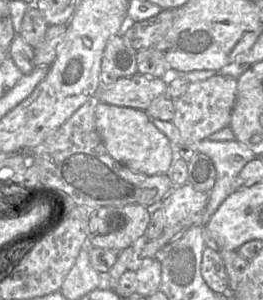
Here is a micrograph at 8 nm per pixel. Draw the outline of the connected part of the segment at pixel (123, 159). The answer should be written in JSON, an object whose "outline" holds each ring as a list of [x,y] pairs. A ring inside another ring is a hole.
{"outline":[[[99,102],[95,108],[97,131],[109,155],[128,168],[146,174],[166,174],[171,166],[172,143],[140,109]]]}

